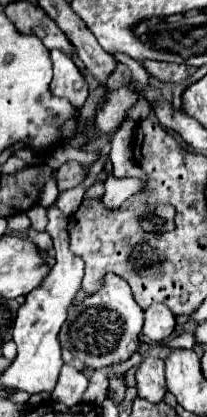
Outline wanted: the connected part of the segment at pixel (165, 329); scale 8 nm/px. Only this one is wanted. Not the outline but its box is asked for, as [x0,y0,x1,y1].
[143,304,175,340]

